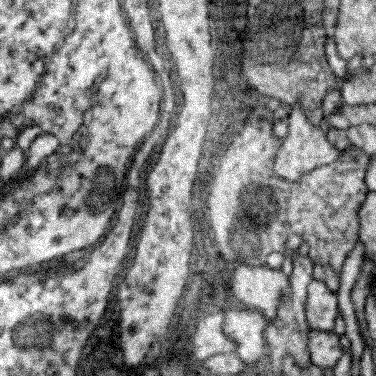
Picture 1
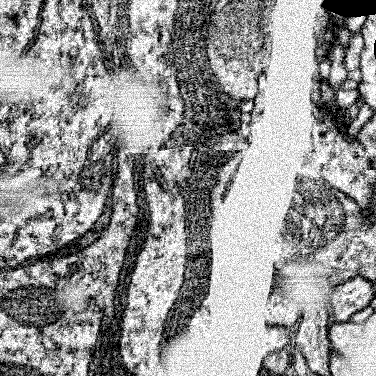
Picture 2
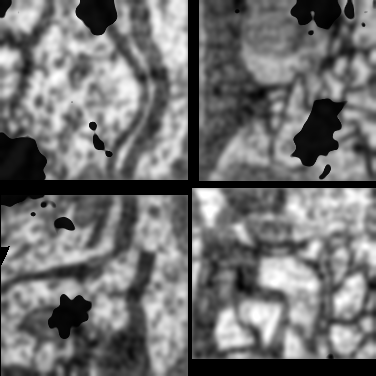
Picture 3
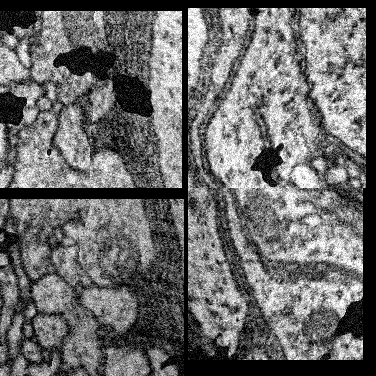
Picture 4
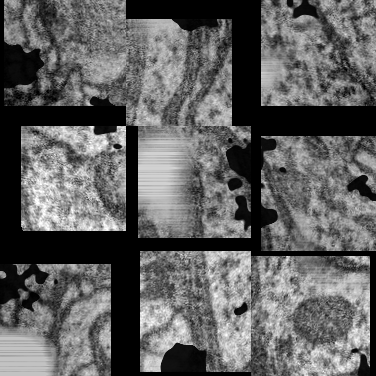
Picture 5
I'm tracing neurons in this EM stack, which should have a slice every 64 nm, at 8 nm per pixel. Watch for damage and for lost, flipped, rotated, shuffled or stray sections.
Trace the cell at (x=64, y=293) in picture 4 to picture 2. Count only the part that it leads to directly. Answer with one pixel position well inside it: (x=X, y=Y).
(x=350, y=296)

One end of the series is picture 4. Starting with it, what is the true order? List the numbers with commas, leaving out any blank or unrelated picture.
4, 1, 3, 5, 2

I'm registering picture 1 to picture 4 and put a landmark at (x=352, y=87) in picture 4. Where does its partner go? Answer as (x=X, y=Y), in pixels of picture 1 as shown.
(x=2, y=64)

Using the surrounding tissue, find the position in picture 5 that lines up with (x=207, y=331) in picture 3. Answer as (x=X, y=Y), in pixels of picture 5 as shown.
(x=201, y=342)

